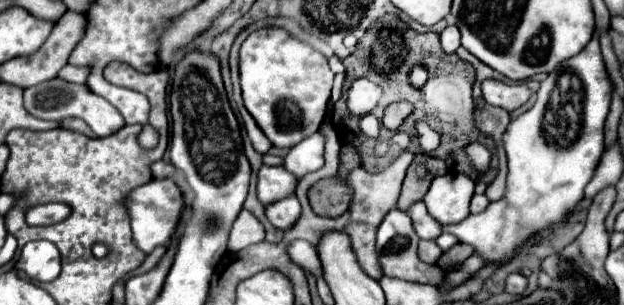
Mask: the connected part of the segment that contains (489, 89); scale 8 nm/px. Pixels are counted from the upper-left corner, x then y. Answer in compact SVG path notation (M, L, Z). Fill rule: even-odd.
M484 79L482 97L486 103L490 103L494 107L514 111L514 109L522 107L530 99L530 95L534 95L538 91L538 87L540 87L540 83L536 79L528 79L518 85L506 85L496 79Z

